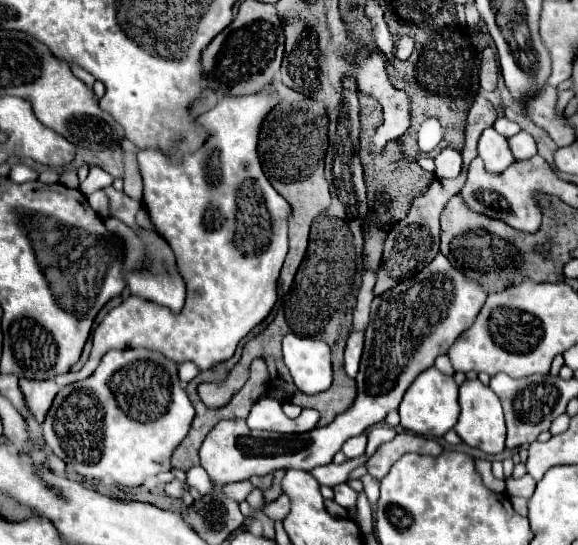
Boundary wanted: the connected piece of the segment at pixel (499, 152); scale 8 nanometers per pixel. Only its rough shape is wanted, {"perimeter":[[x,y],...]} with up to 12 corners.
{"perimeter":[[488,127],[478,155],[490,173],[514,163],[508,139]]}

